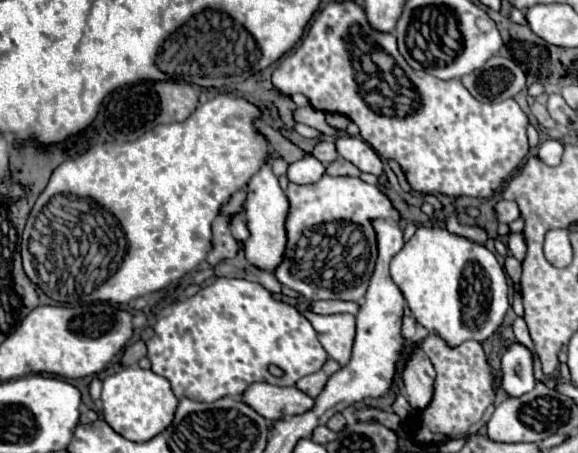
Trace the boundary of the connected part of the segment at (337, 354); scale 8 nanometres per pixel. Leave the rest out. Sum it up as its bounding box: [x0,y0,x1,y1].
[305,312,355,366]

